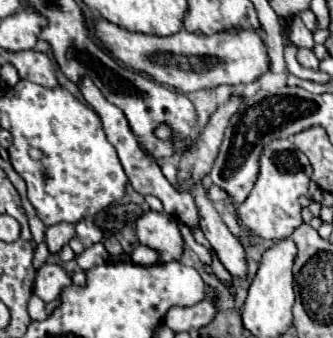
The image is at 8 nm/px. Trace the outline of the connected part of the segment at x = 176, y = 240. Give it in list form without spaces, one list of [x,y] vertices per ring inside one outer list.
[[[148,210],[136,224],[136,234],[140,244],[158,252],[158,264],[174,262],[182,258],[184,240],[178,228],[178,220],[162,212]]]

